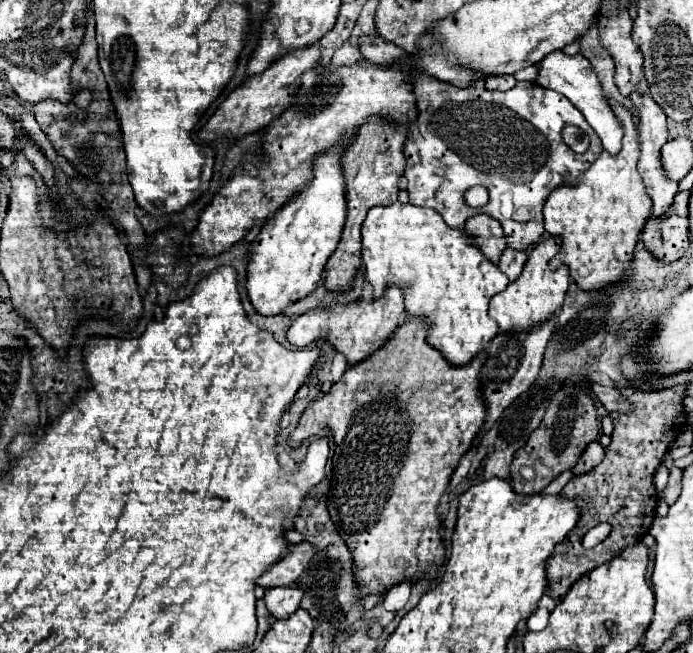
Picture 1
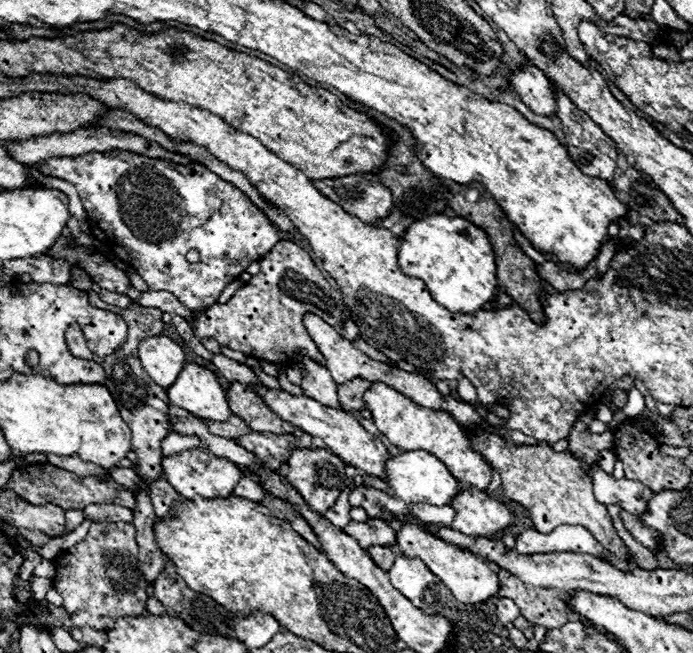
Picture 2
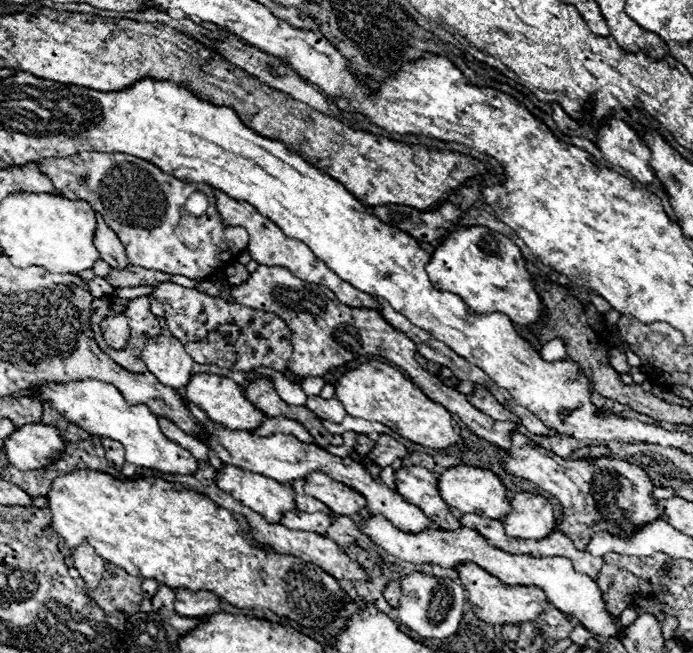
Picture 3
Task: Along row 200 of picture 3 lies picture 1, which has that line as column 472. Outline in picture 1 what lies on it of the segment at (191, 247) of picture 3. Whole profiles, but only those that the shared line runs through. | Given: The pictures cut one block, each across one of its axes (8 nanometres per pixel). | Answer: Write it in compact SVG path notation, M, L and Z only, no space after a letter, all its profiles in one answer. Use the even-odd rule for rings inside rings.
M412 72L412 78L414 94L420 104L420 114L410 126L410 146L404 148L404 176L408 180L410 202L414 206L434 208L446 220L446 224L450 224L450 228L462 228L464 222L474 214L488 214L502 224L506 244L514 250L528 250L532 244L538 244L544 232L542 208L546 196L550 196L550 192L558 188L558 184L574 180L574 176L582 176L582 172L590 168L590 164L598 158L598 152L602 150L598 134L590 128L584 116L566 100L566 96L536 86L534 82L518 82L508 92L488 92L482 80L476 80L476 84L470 88L456 88L426 74ZM566 124L574 124L590 136L590 148L586 150L586 154L576 154L564 144L560 132ZM426 174L440 176L444 180L420 178ZM474 184L482 184L490 192L490 202L484 208L476 210L470 208L464 200L464 192Z

